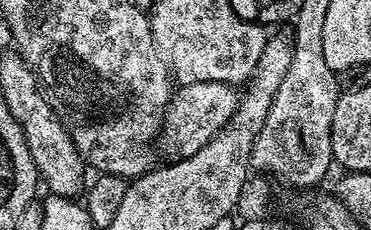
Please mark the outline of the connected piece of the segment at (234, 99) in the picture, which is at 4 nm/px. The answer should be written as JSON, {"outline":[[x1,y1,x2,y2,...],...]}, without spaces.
{"outline":[[189,82,172,93,167,109,161,115,163,150,171,160,188,158,193,152,201,152,209,140,227,127,227,121,237,112,240,91,230,82]]}

